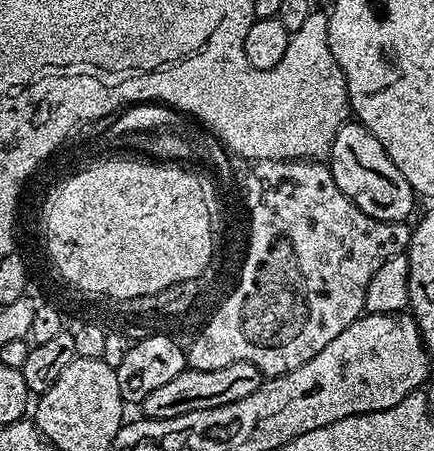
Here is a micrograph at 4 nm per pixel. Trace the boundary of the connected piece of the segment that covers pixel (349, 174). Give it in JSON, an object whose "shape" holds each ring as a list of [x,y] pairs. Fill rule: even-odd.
{"shape":[[[350,120],[336,133],[332,148],[327,155],[327,162],[332,172],[332,179],[339,185],[339,190],[353,203],[373,219],[380,222],[405,222],[413,210],[416,191],[403,176],[394,161],[386,154],[379,140],[364,125]]]}

